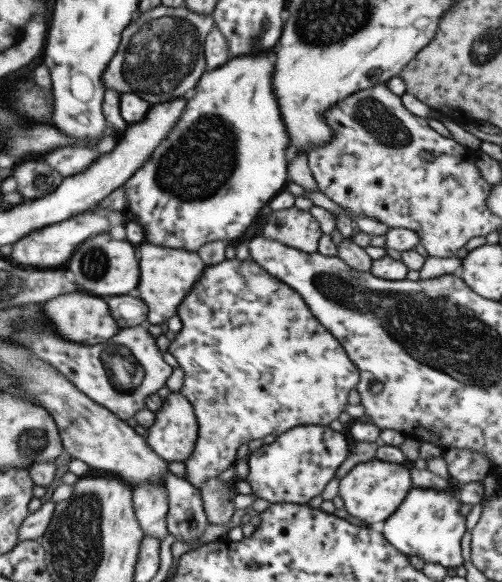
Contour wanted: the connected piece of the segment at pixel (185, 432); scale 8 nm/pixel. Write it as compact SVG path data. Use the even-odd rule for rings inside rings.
M179 391L171 393L155 412L155 422L148 428L147 444L163 460L169 462L185 462L191 457L198 438L198 422L191 402Z

